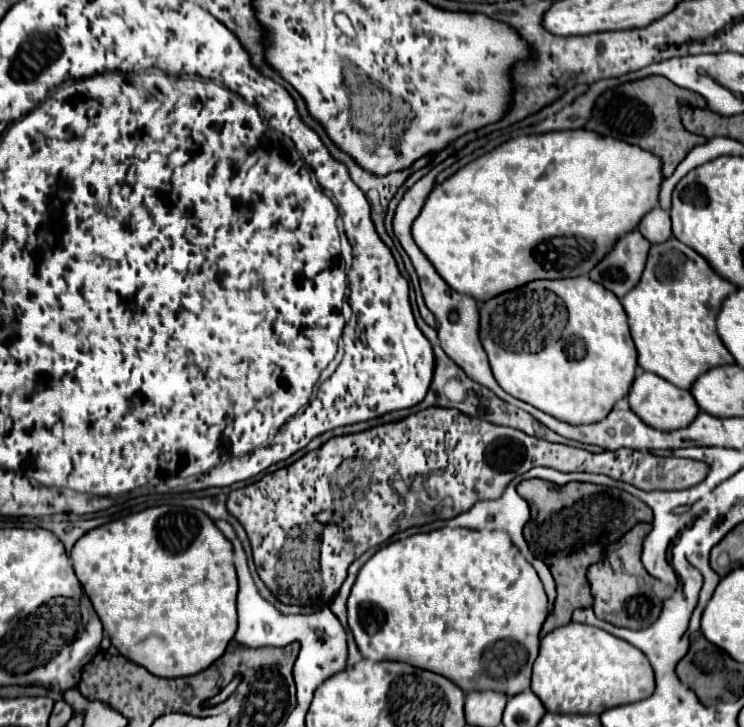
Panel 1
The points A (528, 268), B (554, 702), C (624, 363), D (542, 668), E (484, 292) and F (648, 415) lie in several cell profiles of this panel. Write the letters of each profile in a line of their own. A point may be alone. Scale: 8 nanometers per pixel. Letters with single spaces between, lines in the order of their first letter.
A E
B D
C
F

